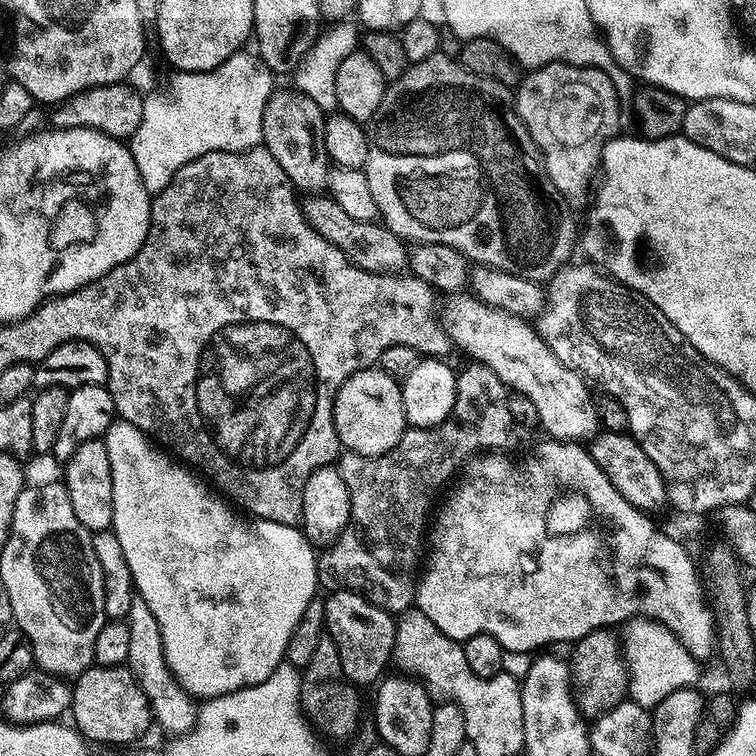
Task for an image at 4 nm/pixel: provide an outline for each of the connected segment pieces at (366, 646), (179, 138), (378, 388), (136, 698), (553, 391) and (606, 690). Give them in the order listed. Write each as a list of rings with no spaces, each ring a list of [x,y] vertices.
[[[334,592],[324,600],[324,626],[334,646],[338,646],[346,679],[357,686],[375,685],[385,675],[384,667],[392,660],[396,633],[393,613],[382,611],[353,592]]]
[[[237,52],[212,71],[177,73],[172,82],[172,97],[145,101],[142,122],[138,122],[138,130],[134,130],[130,138],[130,147],[134,166],[138,166],[138,174],[150,194],[161,192],[173,174],[194,158],[216,152],[244,152],[262,142],[262,114],[265,112],[265,102],[274,91],[274,74],[259,55],[247,52]]]
[[[379,366],[356,372],[338,390],[332,421],[341,445],[349,452],[363,456],[381,456],[394,450],[404,429],[409,427],[402,406],[401,381]]]
[[[93,666],[87,668],[82,675],[75,677],[72,689],[72,706],[70,709],[71,723],[77,732],[84,737],[85,741],[96,744],[126,744],[135,745],[148,732],[148,727],[153,727],[154,717],[152,708],[148,704],[146,694],[135,680],[134,674],[127,666],[110,666],[101,668]]]
[[[464,294],[449,295],[445,299],[448,301],[444,306],[442,304],[442,323],[453,345],[457,349],[461,348],[475,363],[490,366],[490,370],[494,370],[494,374],[498,374],[498,378],[502,378],[502,382],[509,390],[521,392],[526,398],[530,398],[530,402],[534,402],[534,410],[538,410],[539,427],[545,428],[548,431],[545,433],[551,439],[580,442],[594,436],[598,430],[596,406],[593,393],[588,393],[589,385],[584,377],[579,376],[574,370],[570,370],[562,362],[558,362],[554,350],[550,350],[550,346],[546,346],[540,333],[527,319],[511,316],[509,312],[503,312],[500,308],[495,308],[471,294],[462,295]]]
[[[600,628],[575,641],[573,656],[570,661],[572,674],[572,697],[581,716],[595,718],[614,710],[628,696],[628,669],[622,655],[622,644],[612,637],[613,633],[606,628]]]

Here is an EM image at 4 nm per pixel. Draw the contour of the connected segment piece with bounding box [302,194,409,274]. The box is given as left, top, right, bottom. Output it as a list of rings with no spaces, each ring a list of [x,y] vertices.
[[[328,194],[305,195],[302,207],[306,222],[313,230],[326,238],[326,242],[338,246],[338,250],[342,250],[342,254],[346,254],[346,258],[354,266],[367,272],[385,274],[400,274],[405,271],[409,249],[405,241],[395,236],[383,223],[376,220],[358,222],[358,218],[350,218],[350,214],[346,214],[346,210],[342,210],[342,206],[338,206],[338,202],[334,202]]]

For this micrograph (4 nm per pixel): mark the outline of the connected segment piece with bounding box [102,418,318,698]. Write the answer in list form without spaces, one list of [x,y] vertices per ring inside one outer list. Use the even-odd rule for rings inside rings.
[[[117,418],[104,431],[102,439],[106,446],[106,454],[110,454],[110,478],[112,479],[111,531],[116,532],[118,542],[122,542],[122,550],[126,553],[126,563],[130,566],[130,574],[136,587],[136,594],[146,602],[146,606],[150,606],[150,614],[154,614],[154,618],[158,618],[158,630],[162,634],[162,650],[168,663],[168,669],[174,674],[174,678],[193,698],[225,696],[231,692],[237,692],[243,688],[252,688],[256,684],[266,682],[266,678],[270,678],[270,674],[276,672],[279,664],[285,663],[290,634],[294,634],[294,626],[298,626],[298,618],[302,618],[302,614],[306,614],[306,606],[317,595],[317,549],[309,544],[299,527],[270,522],[269,520],[245,518],[238,514],[237,509],[231,503],[221,499],[195,471],[189,470],[183,463],[173,459],[167,451],[157,447],[145,432],[138,430],[138,426]]]

